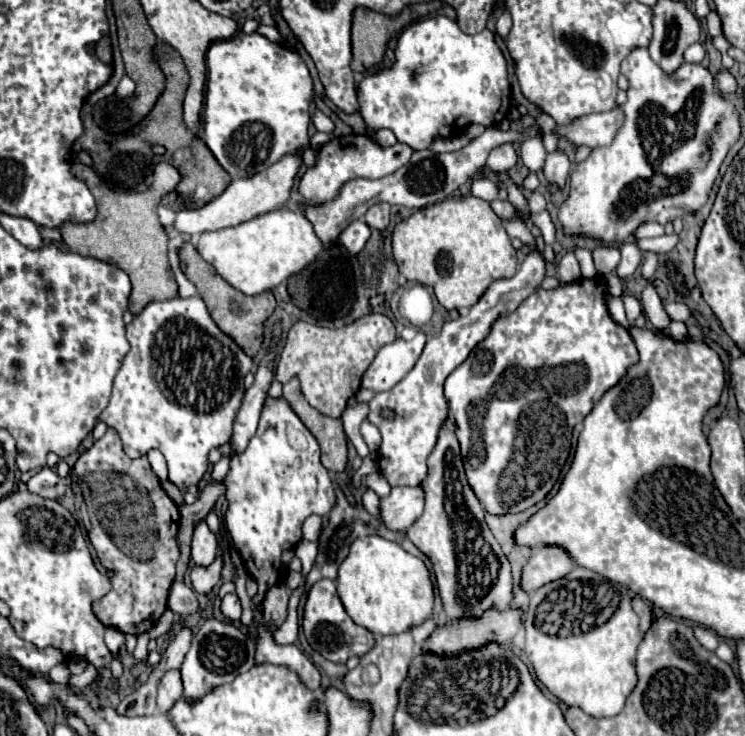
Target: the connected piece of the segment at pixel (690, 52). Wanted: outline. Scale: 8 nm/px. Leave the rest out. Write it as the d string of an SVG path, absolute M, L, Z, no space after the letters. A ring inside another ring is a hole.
M699 42L694 43L684 52L684 61L687 63L700 63L705 57L705 49Z

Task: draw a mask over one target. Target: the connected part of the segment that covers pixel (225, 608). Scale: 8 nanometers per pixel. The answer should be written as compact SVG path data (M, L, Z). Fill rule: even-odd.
M229 593L221 599L220 609L226 619L235 622L239 621L242 614L242 607L236 593Z

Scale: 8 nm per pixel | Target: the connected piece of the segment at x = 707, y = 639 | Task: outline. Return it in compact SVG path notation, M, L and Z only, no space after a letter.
M695 626L695 638L697 638L697 640L701 642L701 646L705 646L707 650L715 650L717 644L719 644L719 636L717 636L713 630L705 628L705 626Z

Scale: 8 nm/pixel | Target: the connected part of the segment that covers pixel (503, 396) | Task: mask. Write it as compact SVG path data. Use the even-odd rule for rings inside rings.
M579 280L553 290L539 288L515 312L499 318L487 342L479 342L469 358L445 380L445 398L457 424L467 482L483 504L483 510L493 516L507 512L517 514L541 502L567 464L573 426L593 410L599 398L613 388L637 360L639 354L631 334L609 316L605 284L599 280Z

